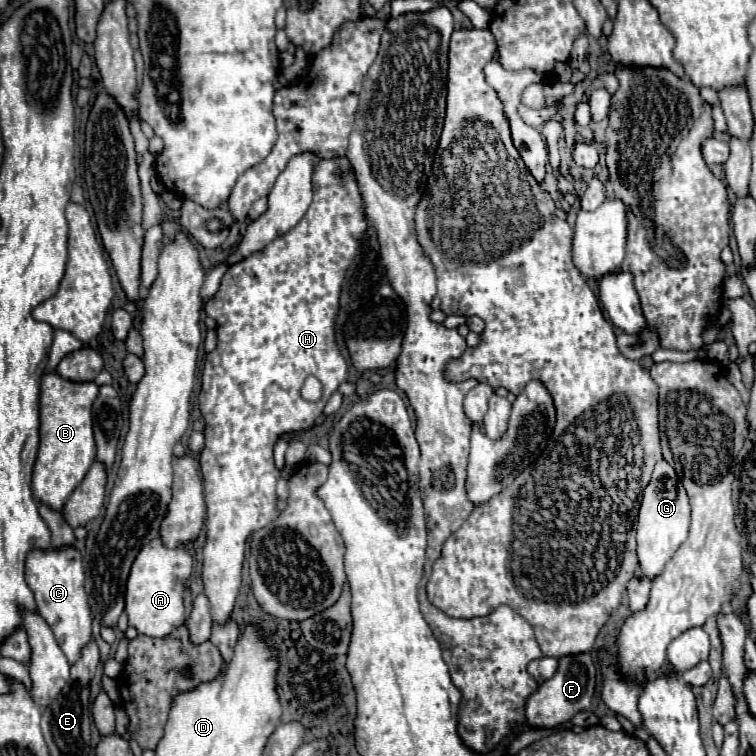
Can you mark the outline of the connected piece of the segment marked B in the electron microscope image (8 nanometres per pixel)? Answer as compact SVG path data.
M54 373L42 375L40 393L40 447L32 473L32 495L38 503L62 509L70 493L80 485L96 459L96 443L92 433L92 403L98 385L92 381L76 383Z

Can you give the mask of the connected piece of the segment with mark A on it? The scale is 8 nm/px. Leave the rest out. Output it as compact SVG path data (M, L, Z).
M160 539L146 543L136 555L126 583L126 613L130 625L136 627L138 633L150 637L166 637L168 633L178 629L178 625L186 621L182 593L190 573L192 557L184 547L166 549Z

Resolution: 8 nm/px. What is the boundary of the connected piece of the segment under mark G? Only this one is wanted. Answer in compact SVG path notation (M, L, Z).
M662 459L656 463L652 479L644 489L640 511L638 511L638 525L636 525L638 559L646 577L654 579L662 571L662 565L670 561L674 549L678 549L686 541L688 525L690 525L690 503L688 503L686 489L682 487L674 467Z

